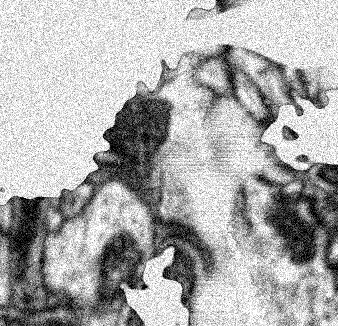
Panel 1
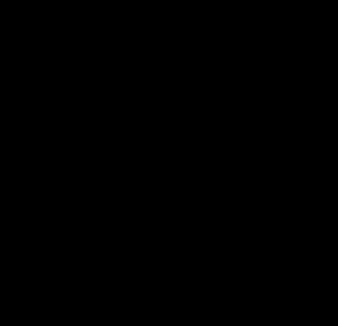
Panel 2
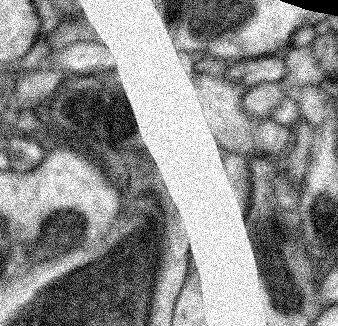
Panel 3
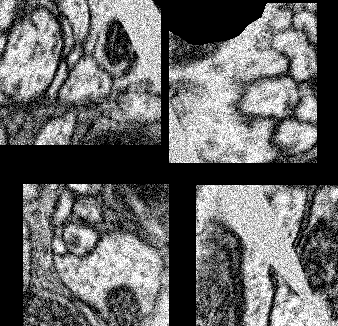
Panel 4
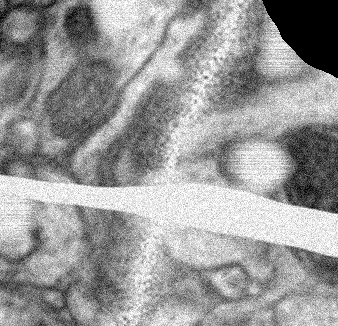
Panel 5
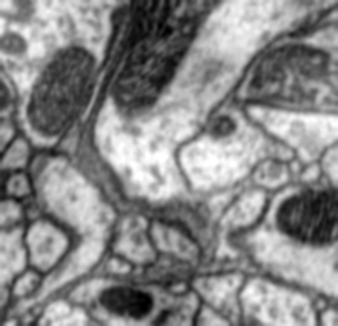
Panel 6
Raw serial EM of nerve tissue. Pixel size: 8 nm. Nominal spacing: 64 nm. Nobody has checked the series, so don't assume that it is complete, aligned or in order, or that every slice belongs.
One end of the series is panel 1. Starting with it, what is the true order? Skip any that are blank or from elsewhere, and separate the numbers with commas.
1, 3, 4, 5, 6

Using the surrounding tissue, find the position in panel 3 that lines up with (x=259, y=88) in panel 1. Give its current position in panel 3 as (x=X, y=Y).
(x=293, y=100)

